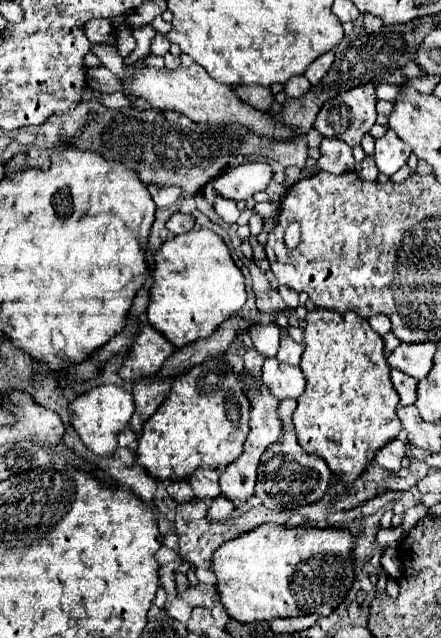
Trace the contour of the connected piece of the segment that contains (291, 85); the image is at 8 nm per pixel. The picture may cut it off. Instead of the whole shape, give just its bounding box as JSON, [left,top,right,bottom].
[285,75,309,97]

